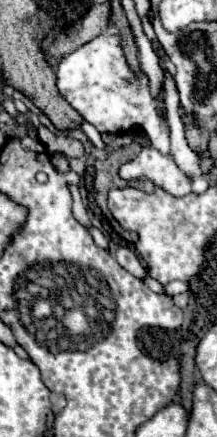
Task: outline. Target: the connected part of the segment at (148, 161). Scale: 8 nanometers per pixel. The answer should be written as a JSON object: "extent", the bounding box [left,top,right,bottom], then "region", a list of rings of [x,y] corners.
{"extent":[119,146,191,196],"region":[[[147,146],[139,156],[119,168],[119,176],[125,180],[149,178],[153,184],[163,186],[169,194],[183,196],[191,192],[191,178],[175,164],[173,156],[161,154],[153,146]]]}

